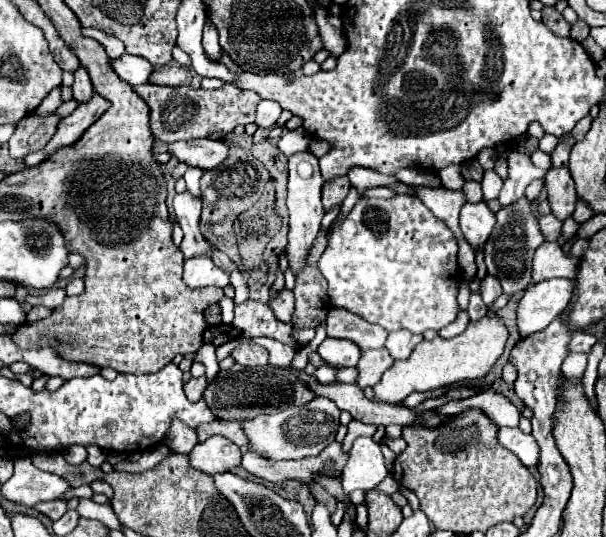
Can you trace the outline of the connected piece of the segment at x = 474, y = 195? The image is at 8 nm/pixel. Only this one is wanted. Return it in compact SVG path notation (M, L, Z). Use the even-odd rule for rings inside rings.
M465 182L463 192L467 196L467 202L481 202L483 200L483 192L481 192L481 184L479 182Z

